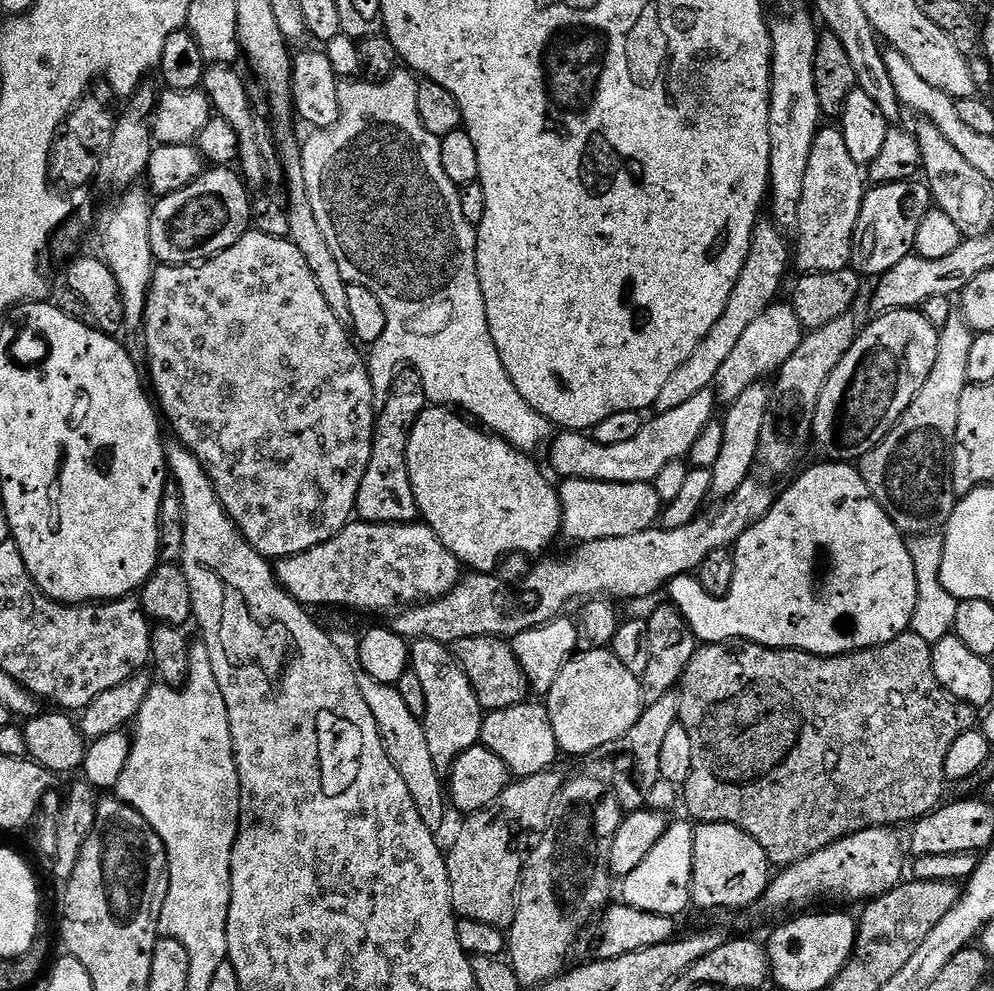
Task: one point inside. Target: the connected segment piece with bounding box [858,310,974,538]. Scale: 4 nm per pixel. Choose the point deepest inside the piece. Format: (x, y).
(908, 473)

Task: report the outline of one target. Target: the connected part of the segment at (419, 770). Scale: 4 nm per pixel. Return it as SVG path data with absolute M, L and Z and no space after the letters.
M357 671L356 681L362 690L362 698L366 698L366 706L370 706L370 714L374 714L374 722L378 726L378 734L382 738L386 754L390 762L394 762L398 774L402 774L402 782L406 782L406 787L410 789L410 798L414 798L414 806L418 806L422 822L426 822L431 832L439 833L444 824L446 784L442 774L434 766L422 720L410 714L405 699L395 686L374 682L370 674L362 671Z

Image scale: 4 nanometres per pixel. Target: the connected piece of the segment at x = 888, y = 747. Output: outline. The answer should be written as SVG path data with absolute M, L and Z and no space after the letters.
M910 630L898 634L898 638L885 644L863 648L857 652L847 652L841 656L815 656L809 652L799 652L796 648L767 648L761 644L751 644L748 640L706 644L697 647L695 654L690 658L690 666L686 666L679 683L678 695L678 722L686 726L686 734L690 734L694 753L690 765L690 778L686 778L682 785L682 804L688 807L687 815L693 821L702 824L722 822L746 830L746 834L750 834L750 838L754 838L754 842L762 846L769 861L776 866L798 862L850 834L858 834L867 828L887 828L901 826L900 824L904 823L907 825L936 811L945 799L943 796L946 787L946 753L950 746L954 746L958 734L973 731L978 724L977 709L954 698L954 694L950 694L938 682L938 678L934 678L932 645L926 642L926 638L918 638L918 634Z

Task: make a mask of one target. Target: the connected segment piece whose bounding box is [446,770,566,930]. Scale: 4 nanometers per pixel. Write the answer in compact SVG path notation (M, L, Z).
M556 771L513 779L489 808L463 821L452 849L446 852L450 898L459 919L486 922L501 930L514 922L526 859L524 836L535 837L548 824L552 803L566 779L565 773Z

